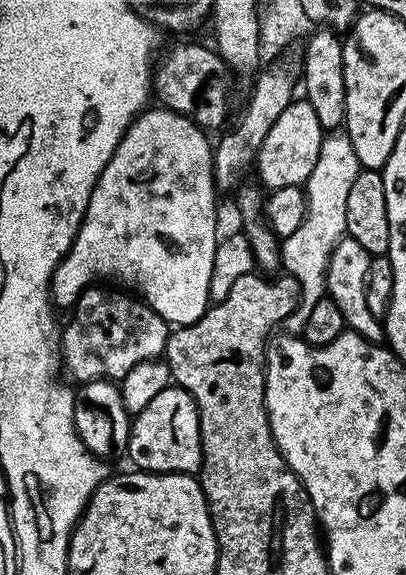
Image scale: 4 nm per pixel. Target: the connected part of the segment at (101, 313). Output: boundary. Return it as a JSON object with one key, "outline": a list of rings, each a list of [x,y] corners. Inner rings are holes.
{"outline":[[[90,287],[82,293],[72,310],[73,318],[64,322],[61,331],[61,364],[77,383],[103,379],[120,382],[131,367],[158,360],[171,332],[169,322],[136,296],[116,293],[113,287],[97,288],[101,287]]]}

